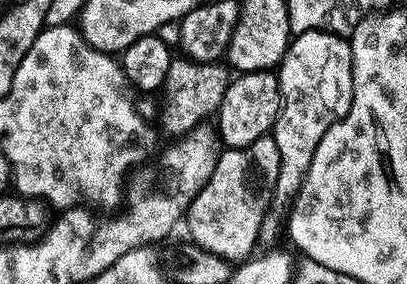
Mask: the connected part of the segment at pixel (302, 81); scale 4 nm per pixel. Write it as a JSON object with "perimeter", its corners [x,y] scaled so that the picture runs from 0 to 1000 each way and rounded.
{"perimeter":[[[752,106],[717,130],[681,257],[695,373],[686,387],[686,419],[676,426],[671,482],[681,535],[690,535],[690,592],[681,606],[666,725],[636,820],[639,856],[656,873],[683,856],[676,849],[686,838],[686,803],[690,817],[740,648],[754,630],[754,595],[769,577],[789,479],[799,479],[818,433],[857,394],[867,352],[862,151],[850,130],[811,120],[806,106]]]}

